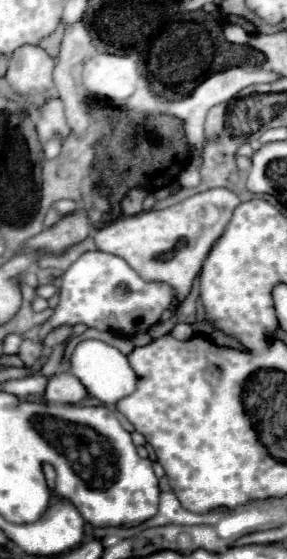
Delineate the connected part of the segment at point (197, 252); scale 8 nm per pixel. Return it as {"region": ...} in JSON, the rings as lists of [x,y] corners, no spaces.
{"region":[[[212,188],[194,194],[166,210],[146,212],[142,216],[134,216],[100,228],[94,240],[98,250],[124,258],[146,280],[170,284],[178,292],[178,300],[184,300],[190,292],[194,276],[200,272],[210,248],[222,236],[238,204],[240,198],[232,190]]]}

